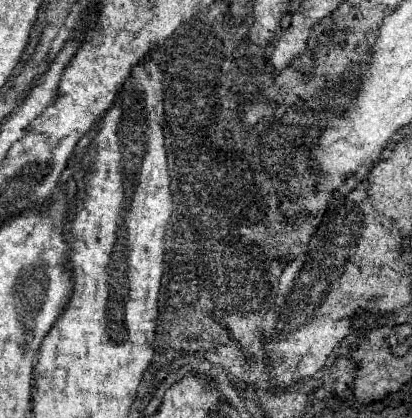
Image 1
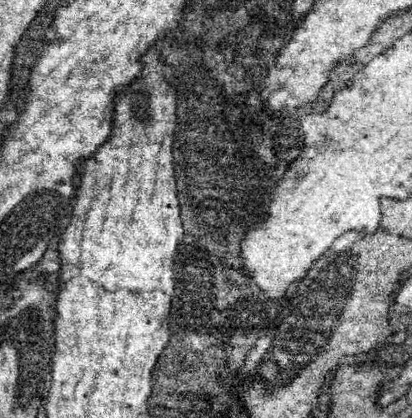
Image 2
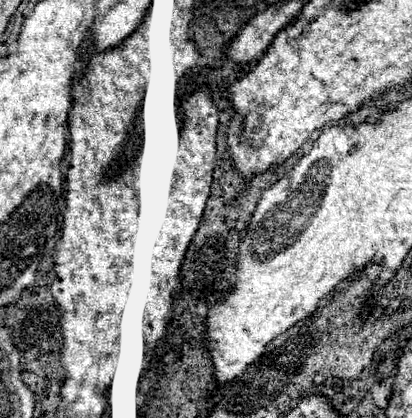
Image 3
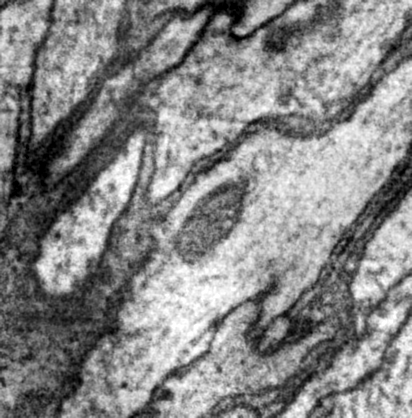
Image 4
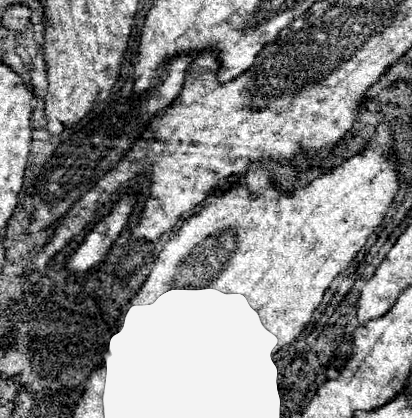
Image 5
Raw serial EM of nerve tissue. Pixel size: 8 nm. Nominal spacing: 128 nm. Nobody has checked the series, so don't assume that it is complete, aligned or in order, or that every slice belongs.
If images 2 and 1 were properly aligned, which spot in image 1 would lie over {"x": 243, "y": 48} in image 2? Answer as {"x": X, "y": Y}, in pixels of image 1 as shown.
{"x": 239, "y": 22}

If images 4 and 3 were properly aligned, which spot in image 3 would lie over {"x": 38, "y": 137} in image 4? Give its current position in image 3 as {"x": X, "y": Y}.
{"x": 76, "y": 152}

